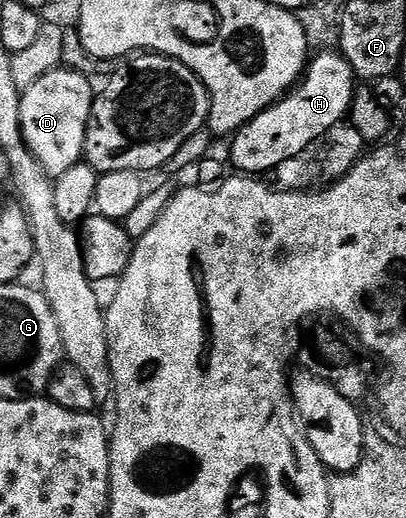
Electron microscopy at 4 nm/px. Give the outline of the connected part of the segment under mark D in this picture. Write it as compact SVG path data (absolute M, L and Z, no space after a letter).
M57 68L46 72L20 95L22 134L34 156L55 180L84 158L84 141L94 99L92 82L80 70Z

